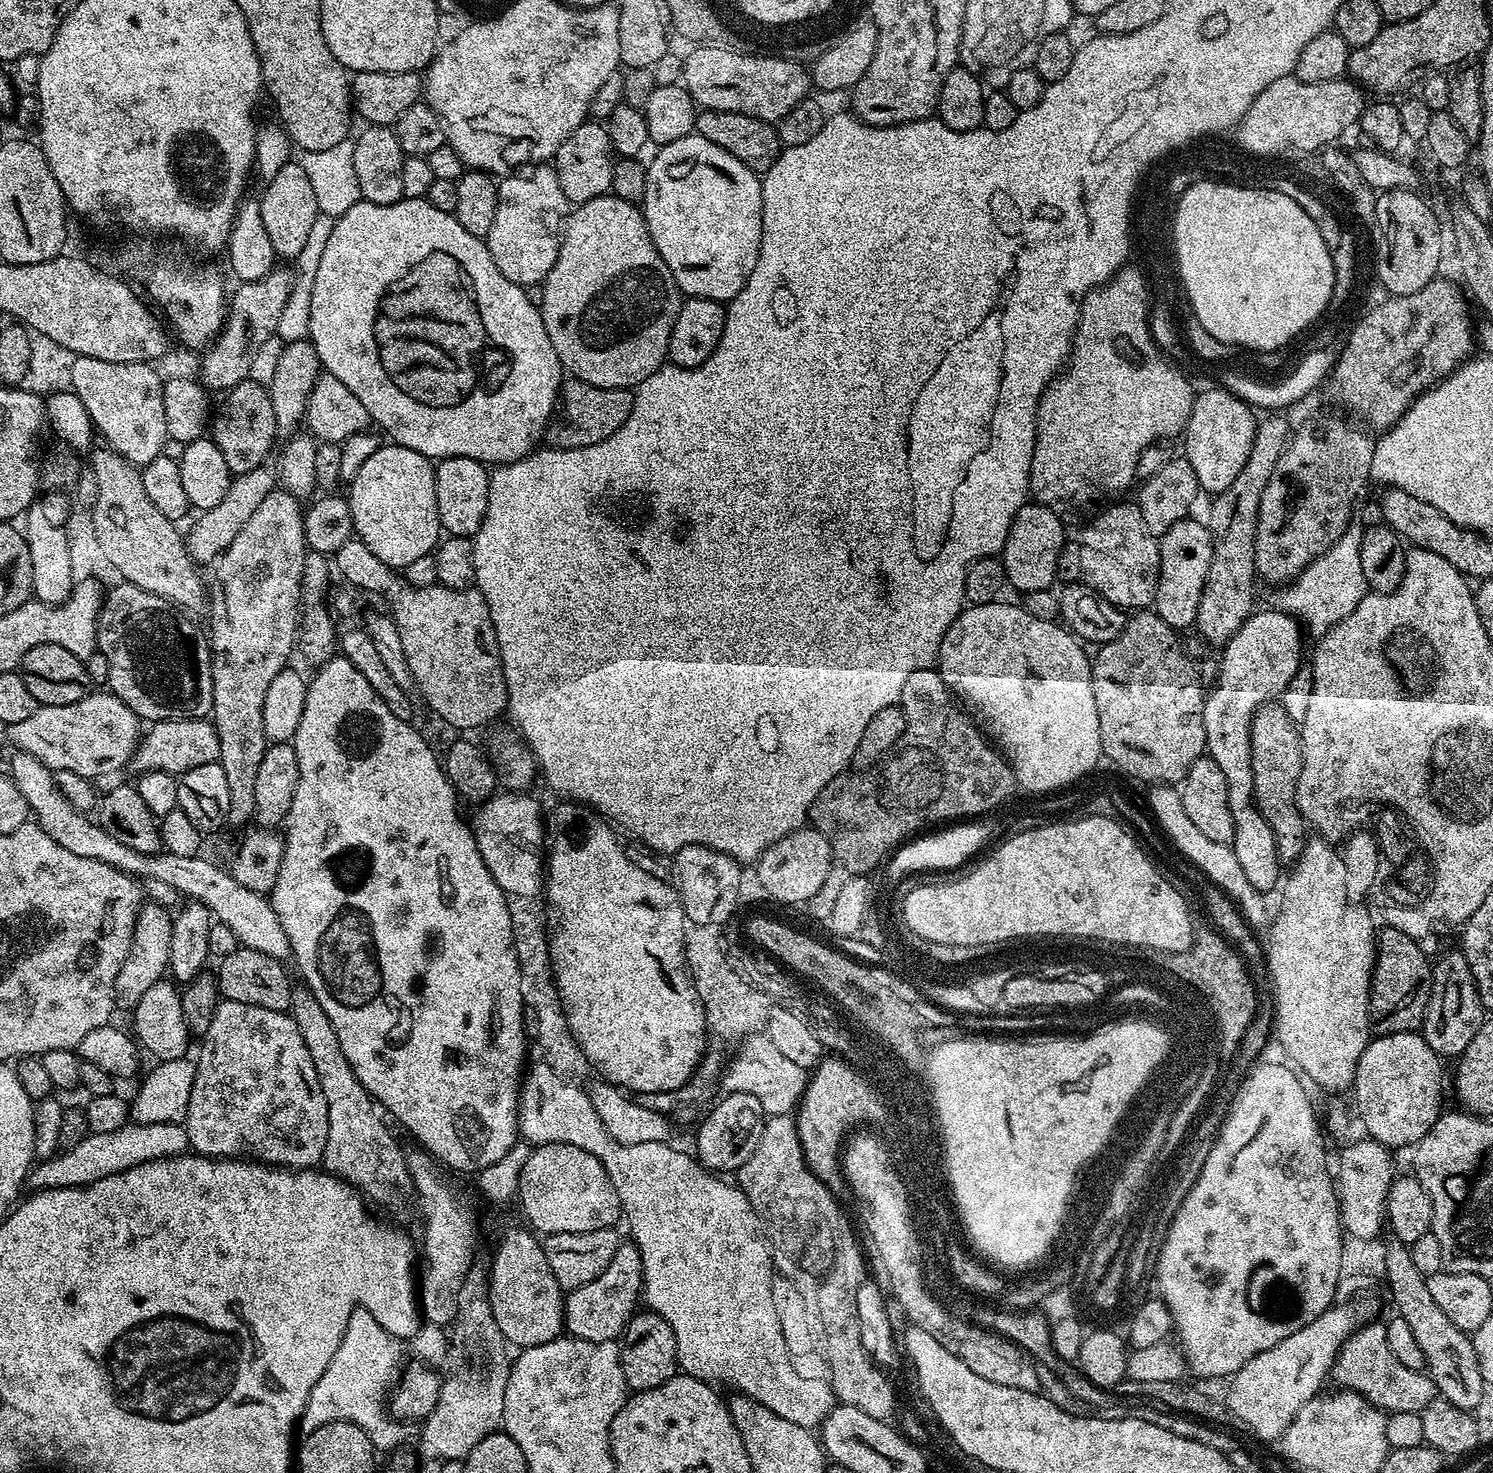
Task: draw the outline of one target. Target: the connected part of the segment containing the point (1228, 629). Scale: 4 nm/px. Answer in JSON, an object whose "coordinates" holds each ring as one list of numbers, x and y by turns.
{"coordinates":[[1264,414,1257,419,1254,446,1250,446,1250,458,1246,458,1246,466,1242,466,1238,478,1234,478,1226,490,1211,497,1212,505,1206,515,1206,523,1212,535,1210,574,1206,574,1206,586,1202,590,1202,602,1198,602,1194,625,1195,631,1200,631,1201,638,1208,644,1227,644,1254,611,1252,587,1258,584,1254,562,1256,515,1262,490,1266,490,1266,482,1270,482,1270,474,1274,474,1274,466,1278,466,1278,458,1290,440,1290,428,1288,432,1288,420,1284,416]]}

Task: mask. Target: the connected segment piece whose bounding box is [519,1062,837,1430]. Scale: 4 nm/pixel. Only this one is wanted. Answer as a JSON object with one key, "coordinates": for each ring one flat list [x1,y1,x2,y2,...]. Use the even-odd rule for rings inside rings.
{"coordinates":[[540,1062,533,1068,531,1065,520,1090,520,1136,528,1139,532,1146,578,1146,602,1162,606,1174,610,1174,610,1182,614,1182,620,1211,626,1224,628,1220,631,1239,642,1258,643,1299,646,1304,648,1300,647,1307,663,1316,670,1330,674,1330,679,1371,699,1380,733,1384,739,1395,762,1402,762,1406,770,1406,770,1410,782,1414,786,1422,809,1430,819,1429,837,1400,828,1382,809,1382,792,1372,784,1353,778,1315,774,1314,769,1301,769,1255,756,1229,761,1217,746,1194,735,1183,727,1184,724,1181,727,1179,708,1171,691,1151,683,1152,672,1142,618,1142,610,1130,602,1126,602,1118,598,1118,598,1110,594,1110,591,1095,580,1088,583,1087,579,1083,554,1071,547,1062]]}

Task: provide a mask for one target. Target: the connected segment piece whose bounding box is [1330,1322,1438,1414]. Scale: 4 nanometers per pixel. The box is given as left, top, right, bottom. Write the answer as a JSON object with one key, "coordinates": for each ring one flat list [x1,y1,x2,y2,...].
{"coordinates":[[1369,1322,1361,1326,1340,1347,1340,1353,1332,1363,1330,1380,1340,1390,1351,1390,1370,1401,1385,1414,1393,1412,1419,1412,1428,1407,1438,1396,1435,1383,1424,1370,1410,1370,1402,1366,1394,1354,1390,1354,1386,1342,1386,1323]]}

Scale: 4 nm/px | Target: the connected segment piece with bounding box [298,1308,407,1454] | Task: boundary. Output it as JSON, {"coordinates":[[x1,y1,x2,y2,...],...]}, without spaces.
{"coordinates":[[355,1308,350,1314,338,1350,310,1392,298,1422,299,1433,305,1436,324,1424,348,1421,360,1426,368,1434,379,1453,397,1451,406,1436,407,1427,391,1418,387,1400,404,1369,403,1362,400,1364,402,1348,403,1343,378,1325,368,1310]]}

